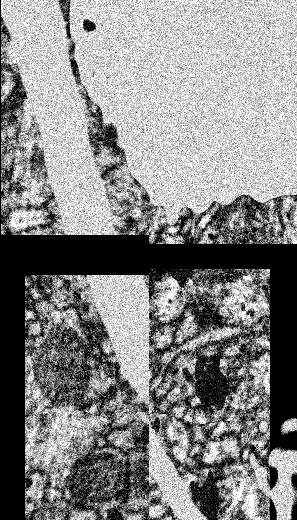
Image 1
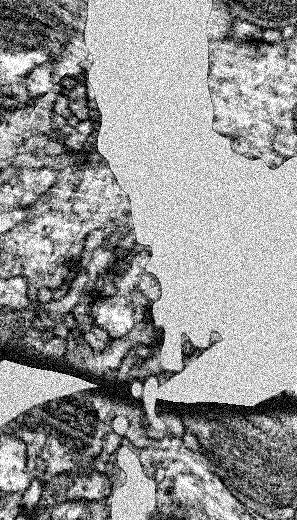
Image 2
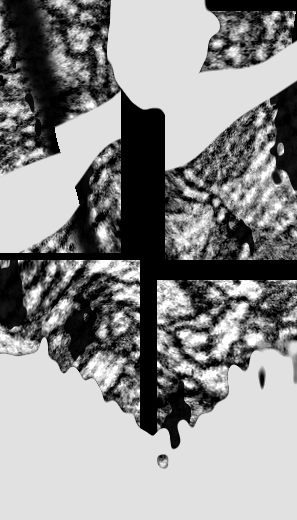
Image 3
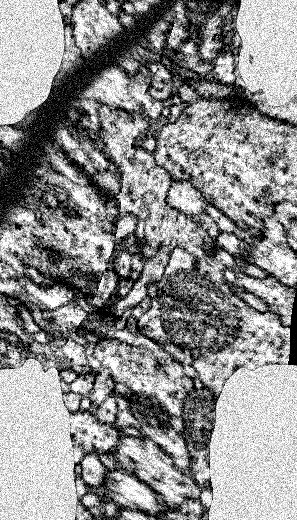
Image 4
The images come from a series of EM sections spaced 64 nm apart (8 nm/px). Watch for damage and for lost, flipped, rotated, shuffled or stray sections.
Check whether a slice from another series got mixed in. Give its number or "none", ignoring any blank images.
none

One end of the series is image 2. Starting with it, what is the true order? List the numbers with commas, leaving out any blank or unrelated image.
2, 1, 4, 3

